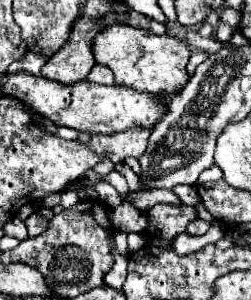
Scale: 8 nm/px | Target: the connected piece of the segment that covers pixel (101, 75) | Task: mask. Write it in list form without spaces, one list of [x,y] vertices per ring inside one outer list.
[[[95,65],[95,67],[91,69],[87,81],[91,81],[91,83],[101,83],[101,85],[103,85],[103,83],[105,83],[105,85],[113,85],[113,75],[111,75],[111,71],[109,71],[107,67]]]

